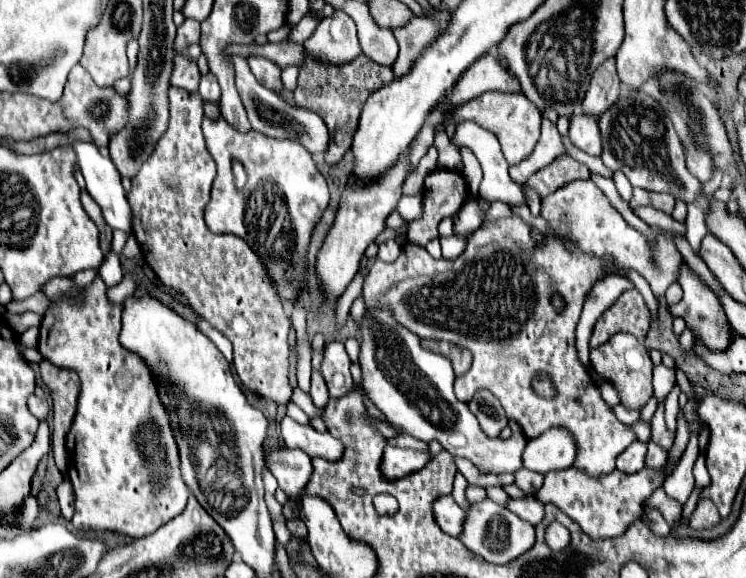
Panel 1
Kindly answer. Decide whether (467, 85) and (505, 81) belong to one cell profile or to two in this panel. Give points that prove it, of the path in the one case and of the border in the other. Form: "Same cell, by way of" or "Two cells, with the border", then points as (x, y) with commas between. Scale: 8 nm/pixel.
Same cell, by way of (486, 82)

